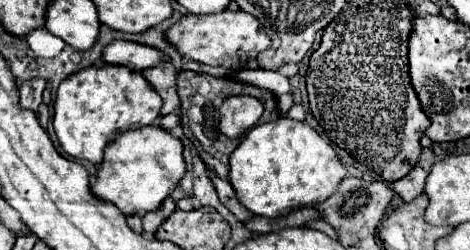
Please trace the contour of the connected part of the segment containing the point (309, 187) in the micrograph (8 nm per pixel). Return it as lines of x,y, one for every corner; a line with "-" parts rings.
279,118
277,122
253,126
229,158
229,182
239,202
255,216
277,218
295,208
321,204
333,196
347,176
337,152
326,138
319,136
307,122

